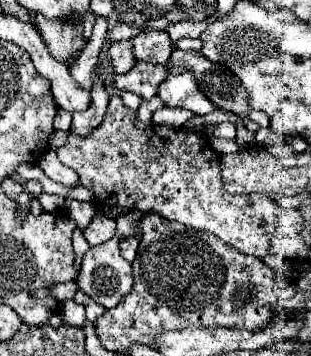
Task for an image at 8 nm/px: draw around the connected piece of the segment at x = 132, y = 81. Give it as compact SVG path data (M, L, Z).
M139 62L135 64L127 74L113 76L113 86L123 92L133 92L141 96L143 100L149 100L155 96L159 84L167 78L167 64L153 66Z

